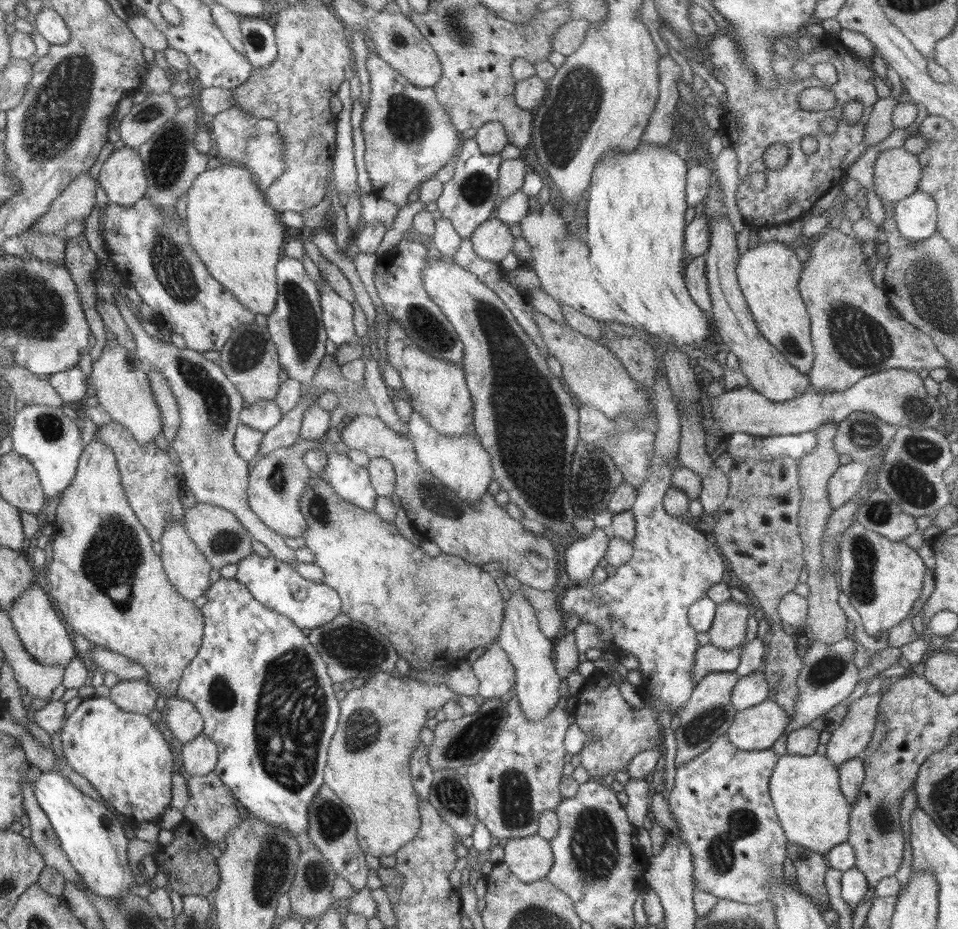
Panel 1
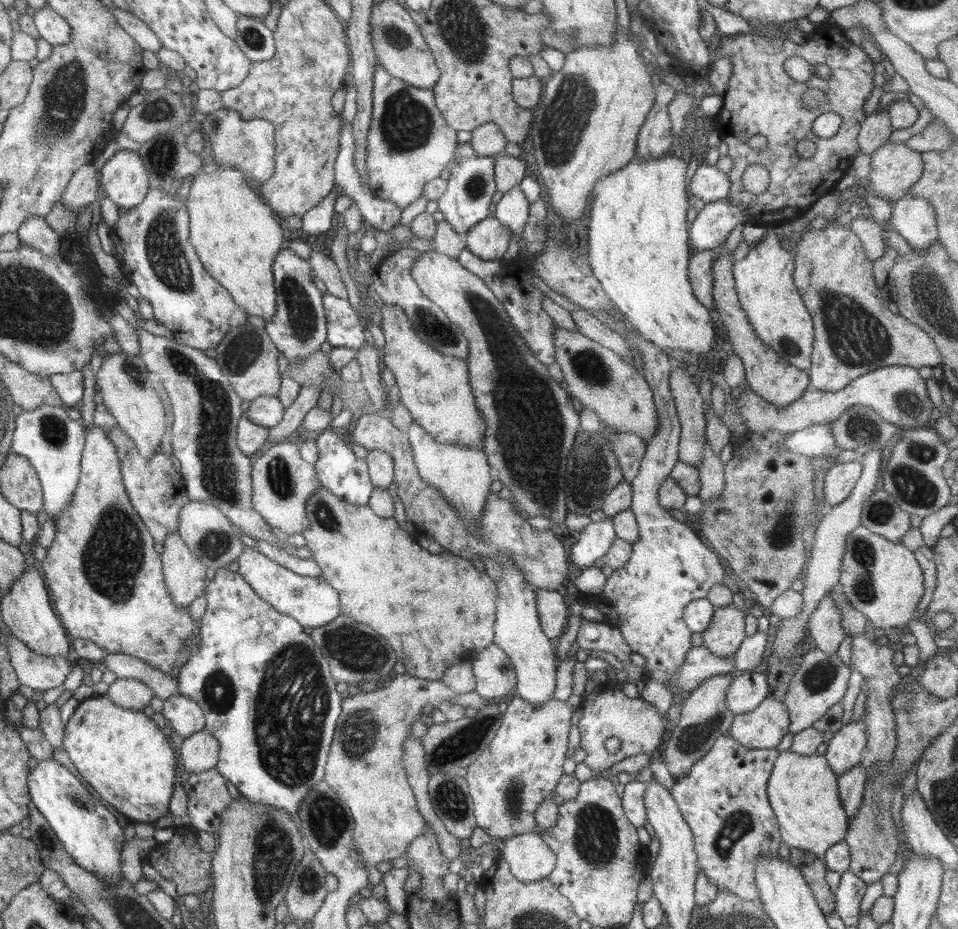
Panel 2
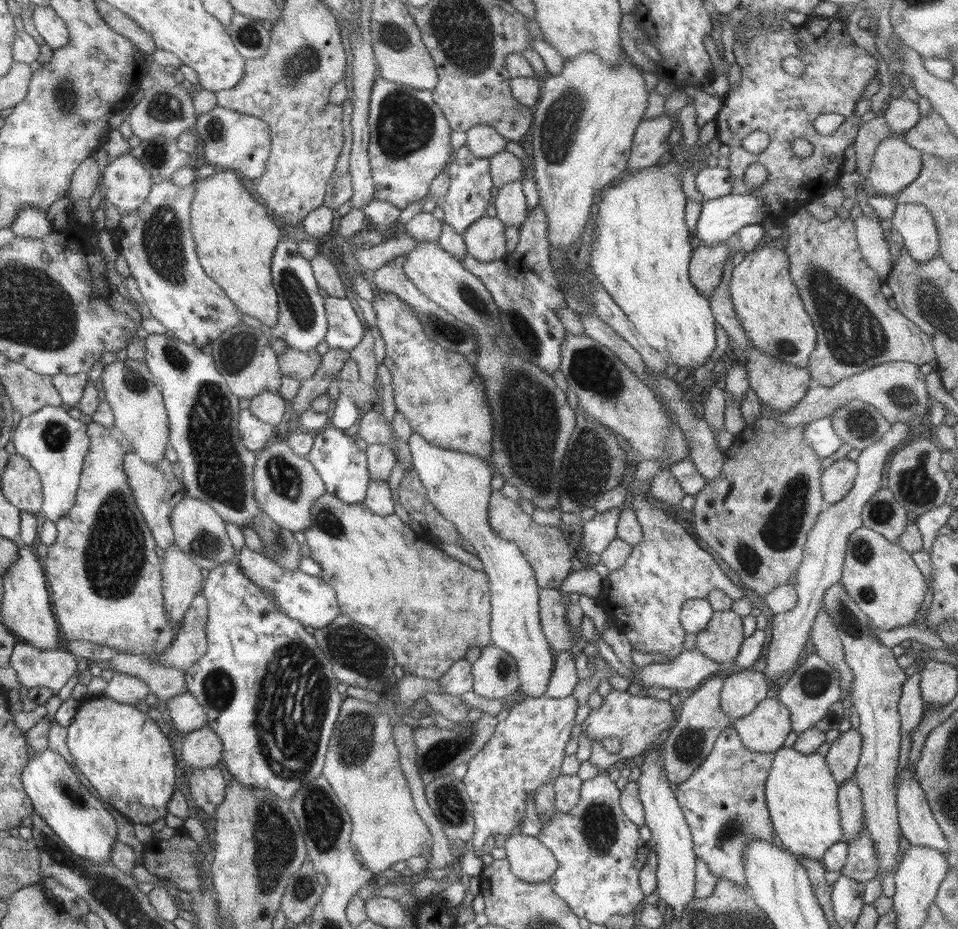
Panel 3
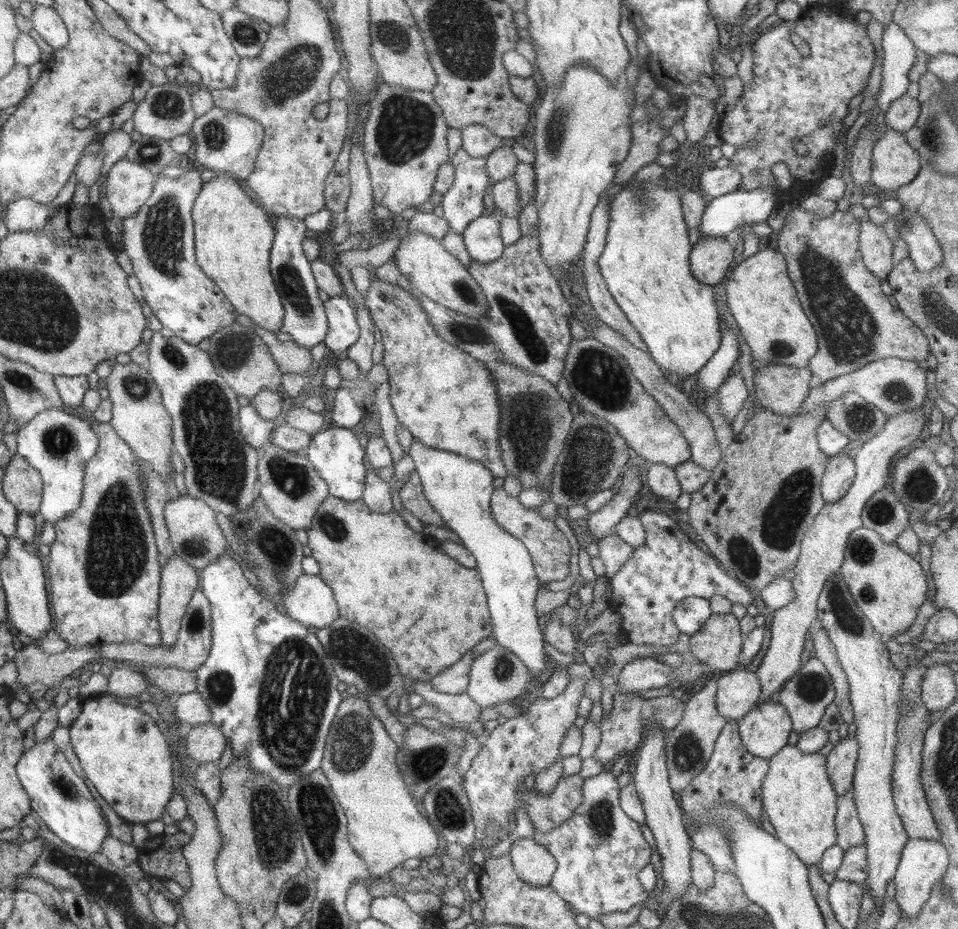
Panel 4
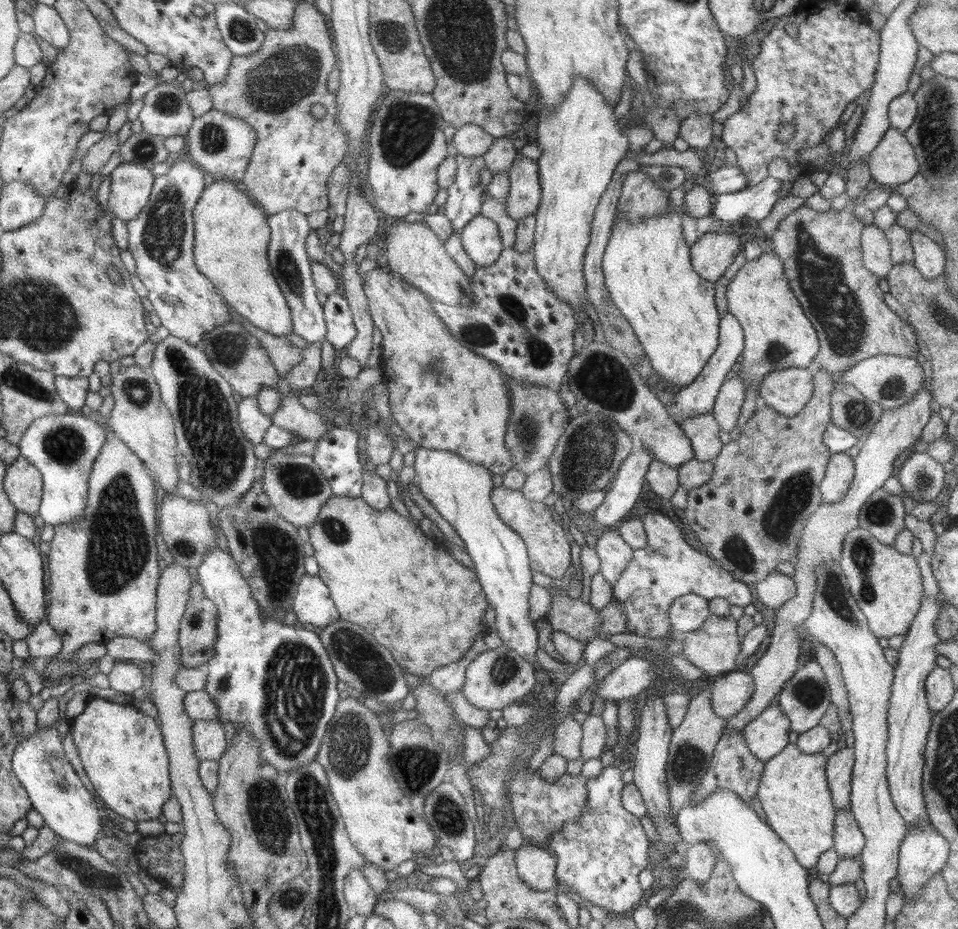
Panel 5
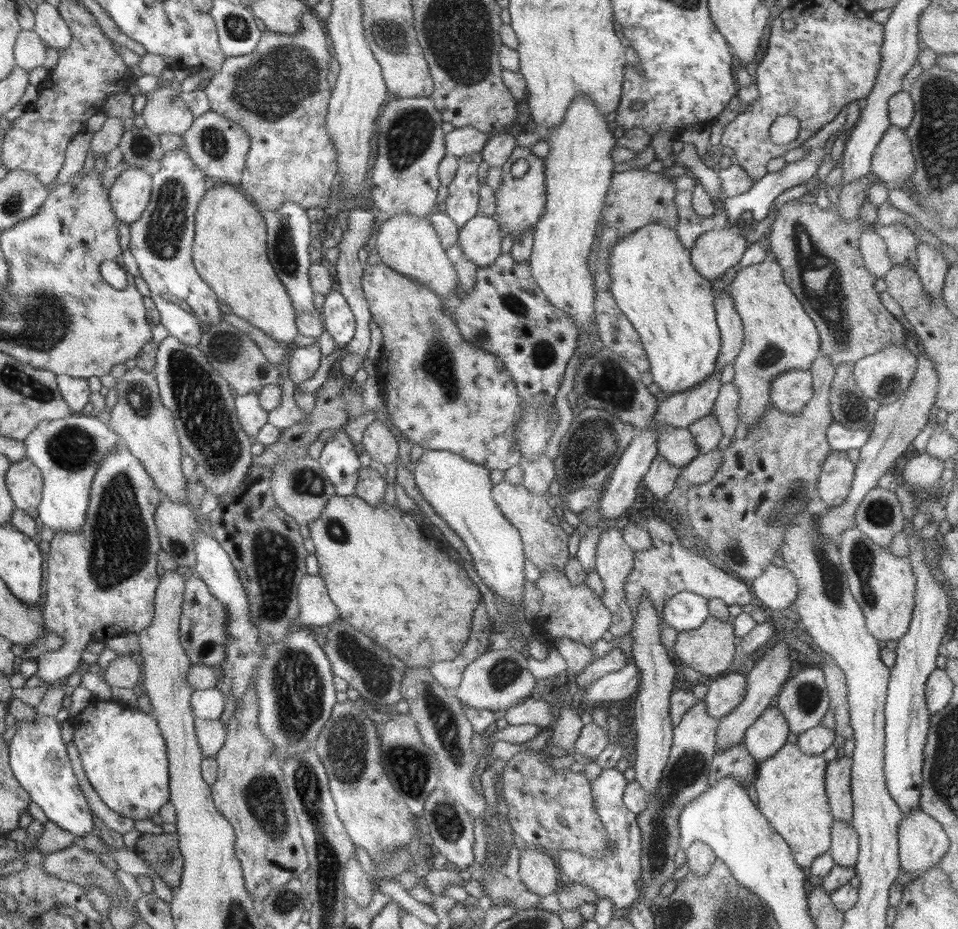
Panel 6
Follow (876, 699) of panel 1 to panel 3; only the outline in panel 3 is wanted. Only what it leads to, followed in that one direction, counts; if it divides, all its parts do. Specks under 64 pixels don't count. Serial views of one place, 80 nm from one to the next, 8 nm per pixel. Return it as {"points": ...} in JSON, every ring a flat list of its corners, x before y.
{"points":[[849,729,831,742,825,761,838,784,855,776,861,753,861,734,858,729]]}

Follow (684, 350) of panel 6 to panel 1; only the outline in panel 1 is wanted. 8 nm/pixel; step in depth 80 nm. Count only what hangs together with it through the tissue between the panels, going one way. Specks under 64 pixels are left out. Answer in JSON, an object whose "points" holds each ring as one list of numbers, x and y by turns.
{"points":[[640,143,638,146,631,150,629,153,612,153,603,159,600,159,594,167,591,174,590,186,586,190,586,197,584,200,584,207,582,208,584,216,586,216,586,224,588,224,588,238,586,244,589,248,589,262,594,270,595,277,599,283,608,291,608,294,620,305,622,310,625,310,636,322,639,322,650,334,658,341,664,341,677,347,682,344,696,344,696,346,704,347,704,342,708,338,710,330,708,323,708,314,706,314,694,301,688,292,685,283,685,264,687,257,683,251,685,227,685,212,689,207,686,202,685,186,687,175,686,163,681,157,676,155,674,150,667,147,651,145,650,143]]}

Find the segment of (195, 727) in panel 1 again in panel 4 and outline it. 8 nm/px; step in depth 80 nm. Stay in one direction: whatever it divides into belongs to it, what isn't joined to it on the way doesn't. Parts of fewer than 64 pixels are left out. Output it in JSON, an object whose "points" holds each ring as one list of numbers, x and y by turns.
{"points":[[198,691,175,696,174,704,179,724,186,729,206,724,212,718,212,713]]}

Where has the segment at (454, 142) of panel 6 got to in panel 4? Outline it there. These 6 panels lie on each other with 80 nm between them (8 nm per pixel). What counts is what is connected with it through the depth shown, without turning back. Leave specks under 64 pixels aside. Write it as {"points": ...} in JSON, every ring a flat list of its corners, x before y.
{"points":[[469,124,462,130,462,148,474,158,487,158,487,156,501,146,511,146,515,143,513,138,500,138,486,126]]}

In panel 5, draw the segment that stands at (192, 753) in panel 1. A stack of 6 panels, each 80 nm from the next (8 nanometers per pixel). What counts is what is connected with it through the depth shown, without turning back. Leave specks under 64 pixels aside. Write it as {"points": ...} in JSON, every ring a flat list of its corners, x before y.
{"points":[[216,719,194,721,192,740,194,754,201,761,218,761,227,749,224,727]]}

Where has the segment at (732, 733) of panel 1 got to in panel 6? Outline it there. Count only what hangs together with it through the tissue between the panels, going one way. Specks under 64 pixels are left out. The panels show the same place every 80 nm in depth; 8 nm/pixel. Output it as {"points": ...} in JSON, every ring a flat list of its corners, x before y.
{"points":[[768,707,745,732,745,747,760,762,776,754,787,742,789,724,778,710]]}

